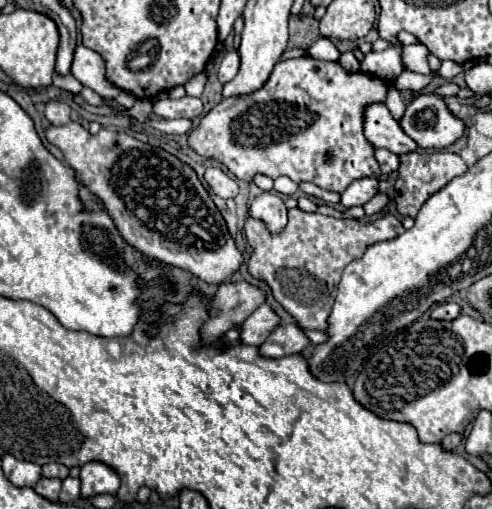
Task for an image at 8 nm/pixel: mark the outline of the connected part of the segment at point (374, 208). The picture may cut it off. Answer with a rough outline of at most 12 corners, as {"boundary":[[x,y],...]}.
{"boundary":[[377,193],[369,203],[363,205],[365,215],[379,213],[389,197]]}

